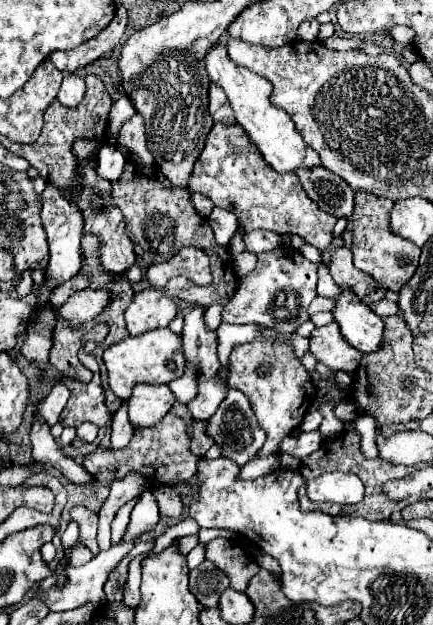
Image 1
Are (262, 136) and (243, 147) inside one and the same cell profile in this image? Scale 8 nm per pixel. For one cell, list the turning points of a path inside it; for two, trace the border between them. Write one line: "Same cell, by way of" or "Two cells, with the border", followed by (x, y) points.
Two cells, with the border (236, 123), (239, 123), (245, 129), (246, 135), (249, 135), (253, 144), (257, 146), (266, 163), (279, 173)

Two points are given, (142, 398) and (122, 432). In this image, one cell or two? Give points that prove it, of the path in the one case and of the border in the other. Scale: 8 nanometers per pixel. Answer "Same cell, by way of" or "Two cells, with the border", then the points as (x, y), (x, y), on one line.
Two cells, with the border (127, 401), (129, 420), (130, 423), (134, 426), (134, 428)

